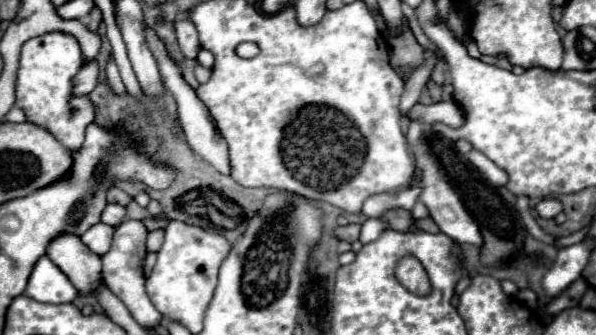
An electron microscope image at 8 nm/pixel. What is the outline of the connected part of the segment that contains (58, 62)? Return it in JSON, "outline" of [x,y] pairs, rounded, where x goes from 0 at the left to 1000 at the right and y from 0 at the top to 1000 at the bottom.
{"outline":[[[77,99],[40,128],[27,242],[27,313],[44,331],[47,361],[81,385],[111,445],[121,451],[138,433],[141,385],[158,361],[158,319],[148,290],[124,290],[117,278],[121,230],[134,200],[138,158],[131,122],[107,99]]]}

